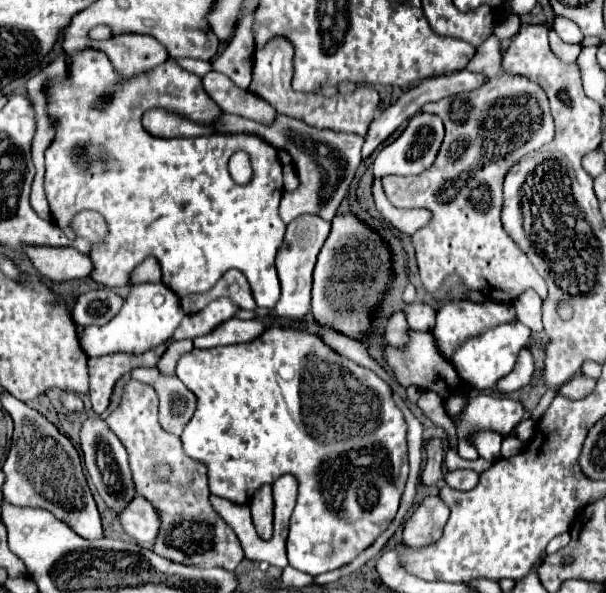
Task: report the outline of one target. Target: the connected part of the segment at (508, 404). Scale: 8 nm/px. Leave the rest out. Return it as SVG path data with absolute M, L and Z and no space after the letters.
M478 394L470 398L460 416L454 418L458 432L458 454L469 460L479 457L468 442L468 434L478 428L490 428L500 434L508 434L522 418L524 406L516 400L502 400L496 394Z

